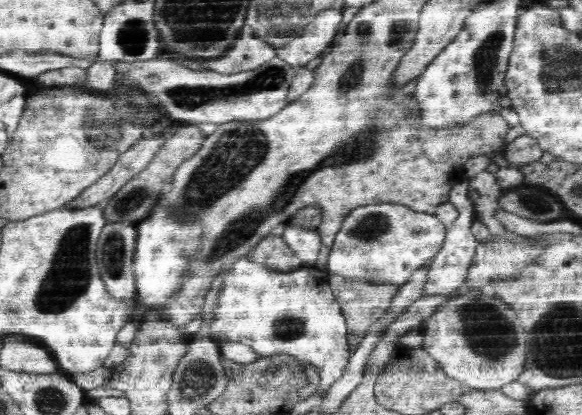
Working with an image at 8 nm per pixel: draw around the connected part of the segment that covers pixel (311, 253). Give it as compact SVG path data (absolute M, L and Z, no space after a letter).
M285 225L282 238L291 251L302 261L303 266L316 265L321 245L316 230Z

